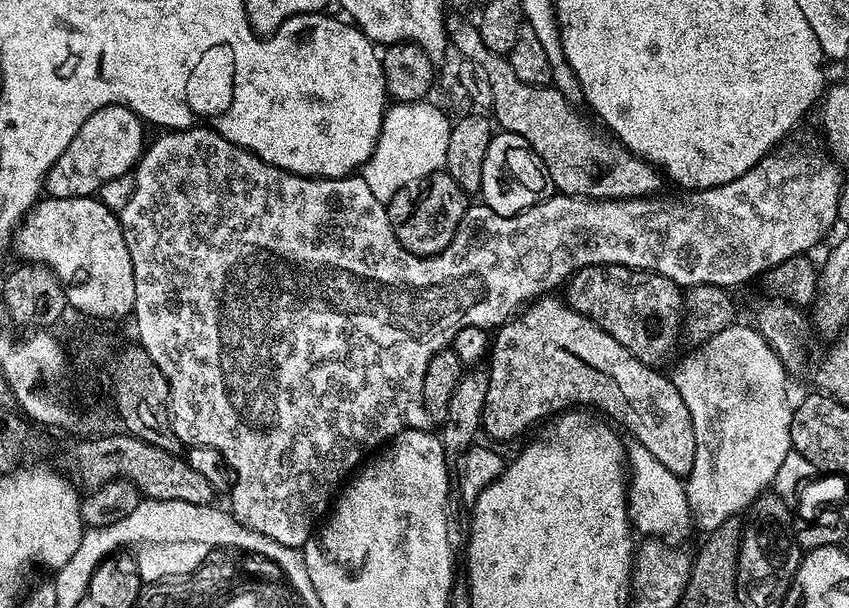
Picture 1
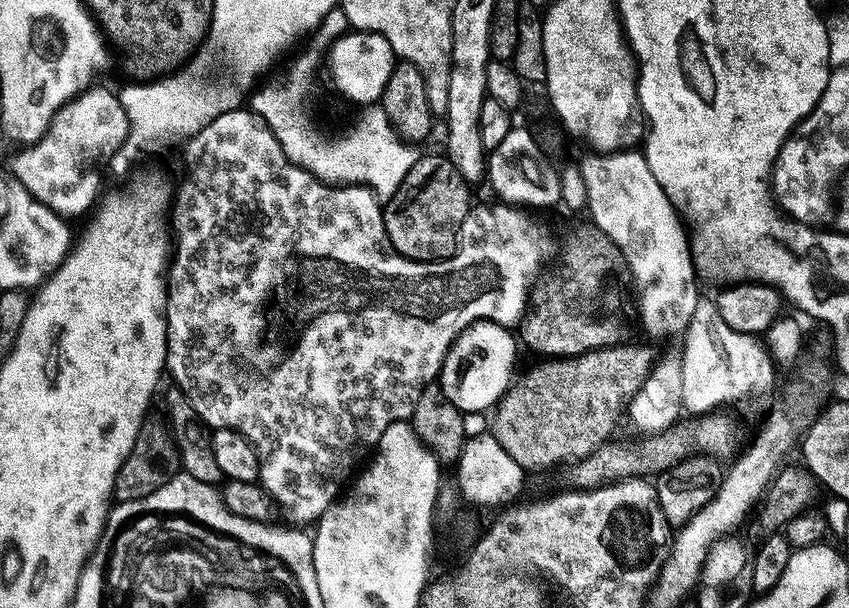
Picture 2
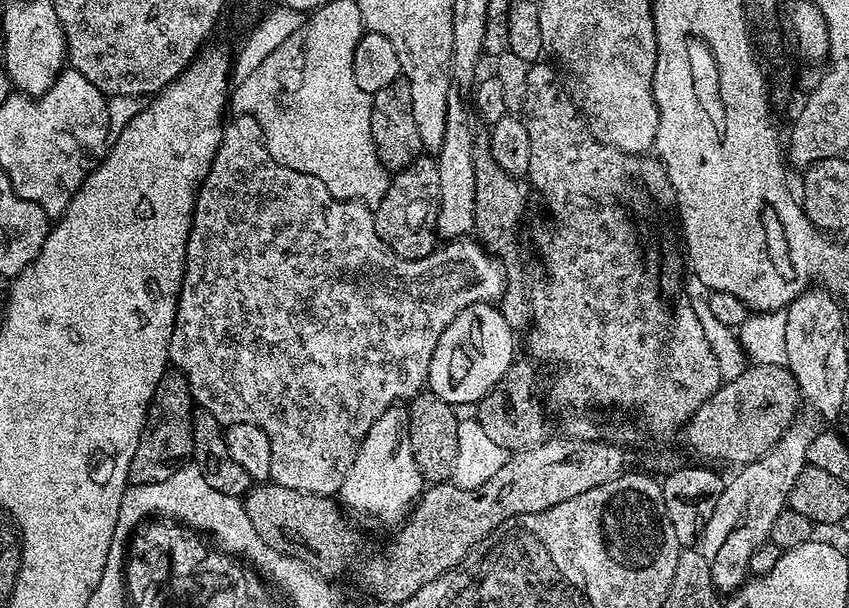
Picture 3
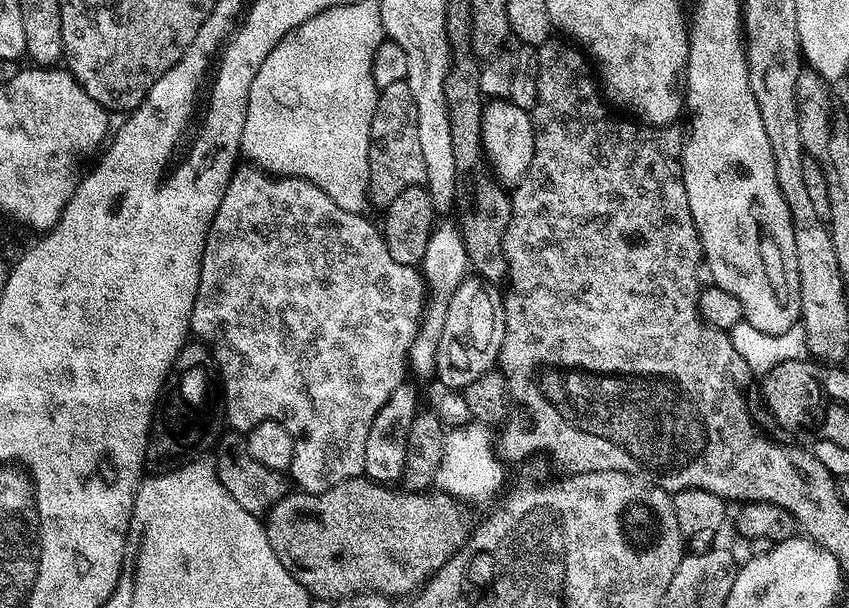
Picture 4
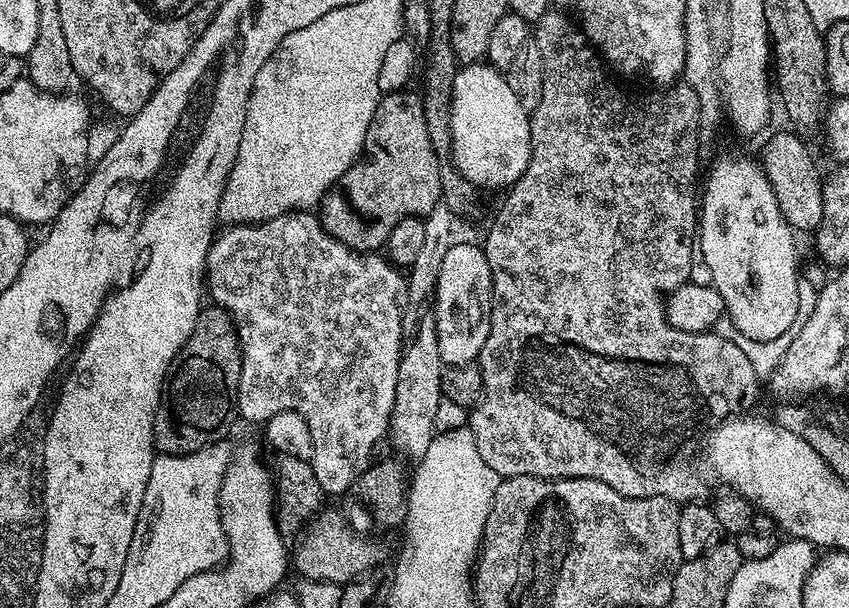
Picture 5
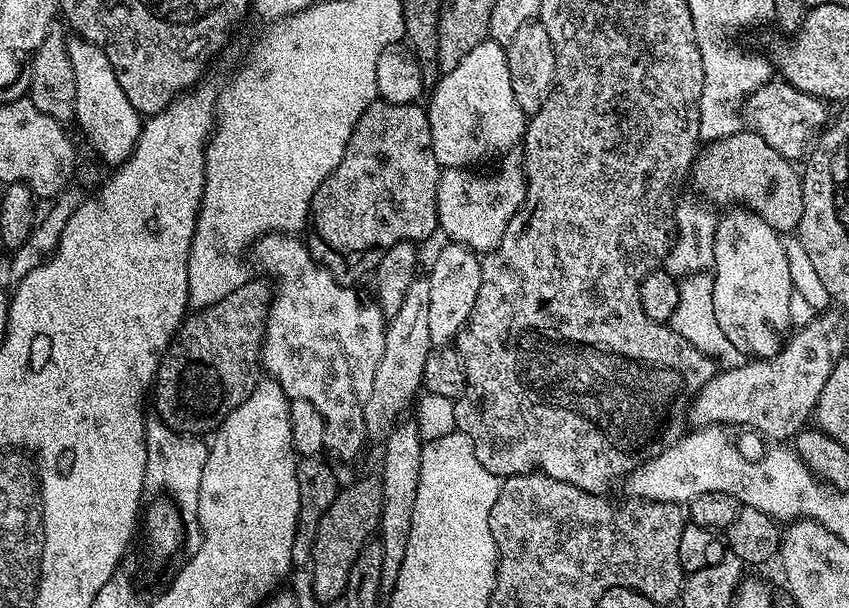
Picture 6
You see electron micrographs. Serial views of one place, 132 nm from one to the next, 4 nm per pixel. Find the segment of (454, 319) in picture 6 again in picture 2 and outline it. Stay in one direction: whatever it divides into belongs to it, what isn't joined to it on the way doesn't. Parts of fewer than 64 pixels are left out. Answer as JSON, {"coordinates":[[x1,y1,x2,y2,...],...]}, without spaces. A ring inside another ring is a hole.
{"coordinates":[[480,320,462,330,462,334,458,334,458,338,450,346,444,365,440,368,438,383,446,398,450,398,461,412,487,413,500,403,513,383,512,363,516,360,518,340,513,333,512,337,508,332,511,331,505,325]]}

